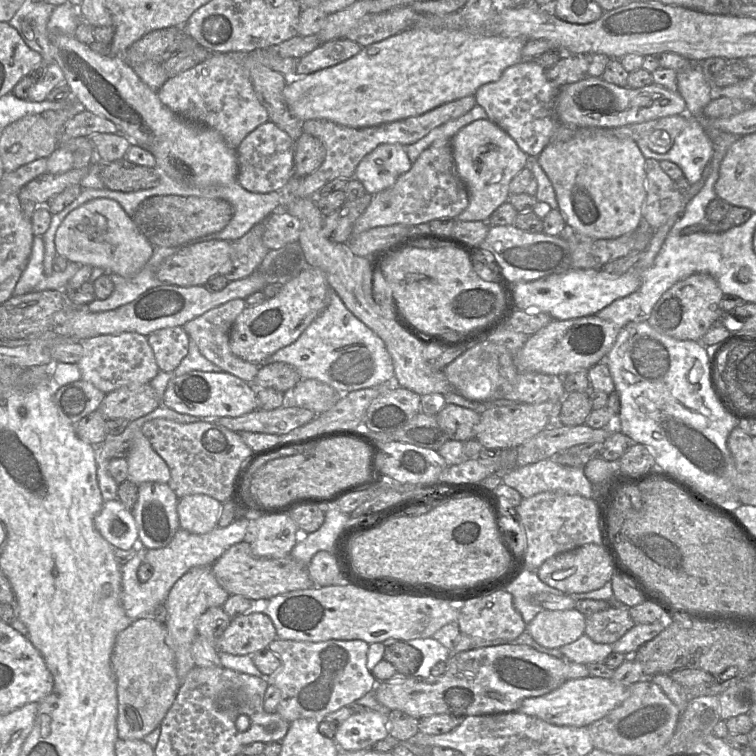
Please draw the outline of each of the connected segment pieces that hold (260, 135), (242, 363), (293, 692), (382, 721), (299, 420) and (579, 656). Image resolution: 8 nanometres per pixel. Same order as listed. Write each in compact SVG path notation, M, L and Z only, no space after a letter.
M271 121L249 133L235 149L239 172L237 182L253 193L280 191L294 175L295 141Z
M233 299L186 322L182 327L190 339L197 344L199 351L205 358L218 366L223 372L228 372L245 382L252 383L258 372L259 365L234 355L229 343L232 325L245 307L244 299Z
M276 639L267 649L281 660L280 668L268 676L268 684L280 690L276 712L289 723L301 718L320 722L327 714L355 703L379 682L367 668L369 644L363 640L308 642Z
M373 710L359 711L337 727L334 736L340 750L358 751L372 746L389 735L389 719Z
M279 407L273 410L255 410L238 417L199 417L199 421L218 423L234 432L249 431L267 434L287 434L312 421L316 414L301 407Z
M583 634L576 641L559 648L564 657L582 664L604 663L605 659L613 652L612 644L600 644Z

